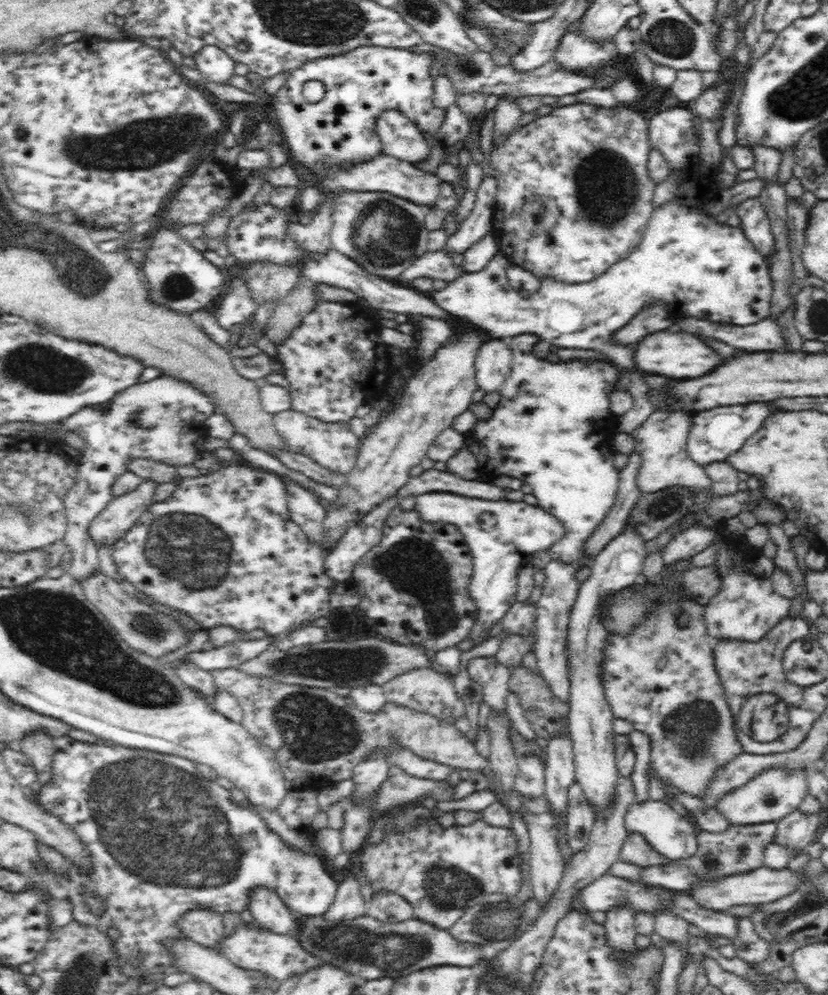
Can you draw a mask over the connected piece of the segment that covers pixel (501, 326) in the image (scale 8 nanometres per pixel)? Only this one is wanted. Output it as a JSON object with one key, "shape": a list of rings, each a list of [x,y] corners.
{"shape":[[[680,105],[670,108],[669,110],[664,110],[664,112],[656,114],[648,121],[648,135],[651,149],[656,149],[662,153],[664,159],[666,159],[671,168],[676,171],[678,183],[676,185],[676,190],[672,200],[655,208],[652,217],[650,218],[650,222],[648,222],[645,233],[643,234],[642,240],[640,241],[640,246],[638,246],[636,250],[633,250],[628,258],[614,262],[614,264],[610,266],[604,274],[600,274],[598,278],[594,278],[594,280],[590,280],[590,282],[566,284],[565,282],[558,282],[553,278],[544,278],[541,280],[540,288],[530,298],[524,299],[520,297],[518,291],[514,290],[509,283],[507,268],[511,265],[511,263],[503,254],[496,252],[496,256],[494,256],[494,258],[492,258],[492,260],[490,260],[490,262],[482,268],[482,270],[478,272],[462,273],[458,278],[456,278],[456,280],[449,282],[447,287],[444,289],[438,291],[433,290],[429,297],[434,302],[438,303],[438,306],[442,307],[442,310],[445,310],[452,316],[457,317],[458,320],[462,320],[467,324],[476,326],[478,329],[482,329],[486,333],[491,333],[491,336],[494,339],[506,339],[507,337],[513,337],[526,333],[533,335],[538,334],[540,338],[544,338],[544,341],[549,344],[554,344],[554,346],[558,346],[558,348],[584,348],[584,350],[594,350],[594,354],[602,354],[602,358],[610,358],[610,362],[614,362],[614,366],[622,366],[622,368],[628,368],[628,370],[636,370],[636,368],[634,368],[634,358],[630,358],[630,346],[618,346],[618,342],[612,342],[612,336],[614,336],[614,332],[618,332],[622,326],[626,326],[626,320],[632,320],[632,318],[634,318],[634,314],[638,314],[644,306],[658,304],[658,302],[660,302],[660,304],[666,304],[666,306],[676,306],[676,304],[678,304],[678,306],[680,306],[680,314],[682,314],[682,316],[688,316],[688,314],[692,314],[692,312],[698,312],[698,318],[700,318],[700,320],[702,320],[702,316],[706,316],[706,314],[708,314],[708,320],[722,322],[722,324],[736,324],[736,326],[748,326],[749,324],[754,324],[755,322],[760,322],[764,319],[770,319],[770,314],[772,314],[772,311],[770,311],[770,298],[774,287],[772,286],[772,279],[770,278],[768,264],[764,260],[764,257],[756,250],[756,247],[752,244],[752,242],[746,238],[746,235],[743,233],[742,229],[738,227],[732,228],[732,226],[728,226],[726,223],[720,224],[720,222],[716,222],[713,216],[710,214],[705,214],[705,208],[698,206],[698,204],[696,204],[696,208],[694,208],[694,206],[690,206],[690,204],[694,204],[694,202],[696,202],[696,196],[713,197],[714,193],[720,190],[720,186],[717,186],[714,175],[708,176],[704,173],[704,171],[702,171],[702,169],[692,167],[692,164],[696,164],[696,162],[700,161],[701,158],[701,149],[699,146],[700,138],[696,138],[694,135],[696,130],[694,130],[694,124],[692,124],[694,117],[695,116],[689,109],[687,109],[684,105]]]}

